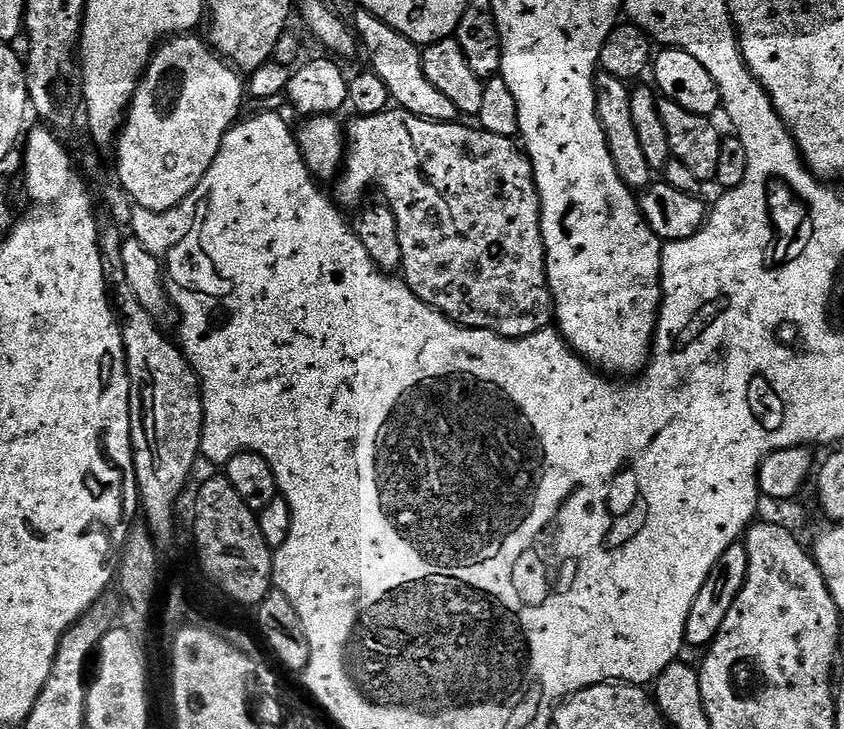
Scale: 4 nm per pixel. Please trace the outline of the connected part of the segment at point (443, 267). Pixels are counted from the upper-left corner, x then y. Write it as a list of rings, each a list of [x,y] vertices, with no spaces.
[[[397,107],[373,116],[356,116],[353,121],[353,124],[347,125],[346,128],[346,155],[342,171],[334,184],[335,203],[344,210],[352,207],[355,209],[365,199],[363,196],[367,194],[371,184],[377,184],[384,191],[383,199],[391,206],[394,218],[398,218],[398,242],[402,242],[402,279],[411,292],[455,324],[461,324],[464,328],[490,330],[505,336],[507,340],[521,340],[549,327],[554,320],[554,305],[552,291],[548,285],[548,267],[544,261],[544,239],[540,229],[540,195],[536,189],[532,164],[518,147],[517,141],[507,136],[490,134],[479,126],[467,128],[466,125],[460,124],[461,122],[439,124],[437,120],[419,120],[414,114]]]

